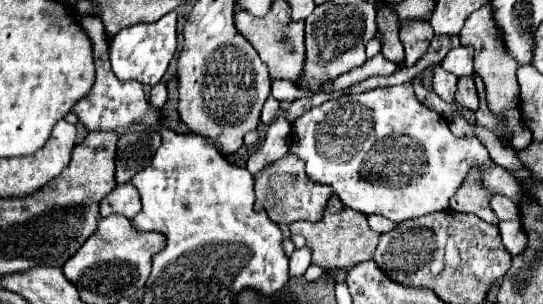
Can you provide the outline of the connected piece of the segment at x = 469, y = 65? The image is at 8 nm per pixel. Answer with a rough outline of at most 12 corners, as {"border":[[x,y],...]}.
{"border":[[455,47],[441,67],[455,77],[473,75],[473,47]]}

